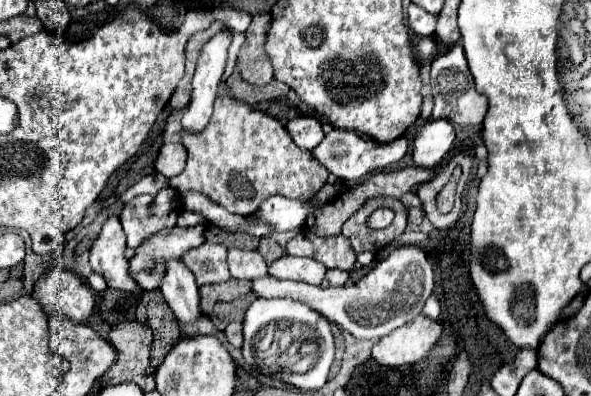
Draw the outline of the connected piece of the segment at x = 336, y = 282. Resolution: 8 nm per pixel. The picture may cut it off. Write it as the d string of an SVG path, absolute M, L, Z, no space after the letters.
M330 268L326 272L326 278L322 282L322 286L342 286L348 282L348 272L340 270L340 268Z

